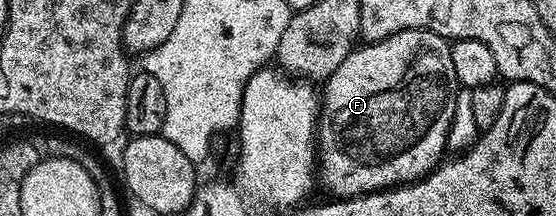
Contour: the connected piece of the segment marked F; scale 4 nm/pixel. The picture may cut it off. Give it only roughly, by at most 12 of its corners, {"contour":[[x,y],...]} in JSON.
{"contour":[[396,32],[320,94],[320,186],[425,178],[460,89],[450,42]]}

